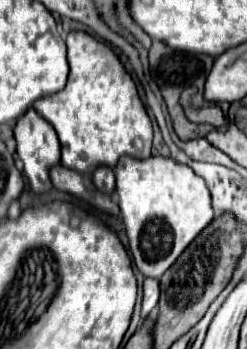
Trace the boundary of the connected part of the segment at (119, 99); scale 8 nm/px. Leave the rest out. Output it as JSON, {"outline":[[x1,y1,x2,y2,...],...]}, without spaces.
{"outline":[[70,32,66,44,70,62,68,84,60,92,34,102,36,112,52,124,60,138,62,164,90,176,100,164,114,168,122,154,148,158,152,148,152,122,132,76,116,52,86,32]]}

